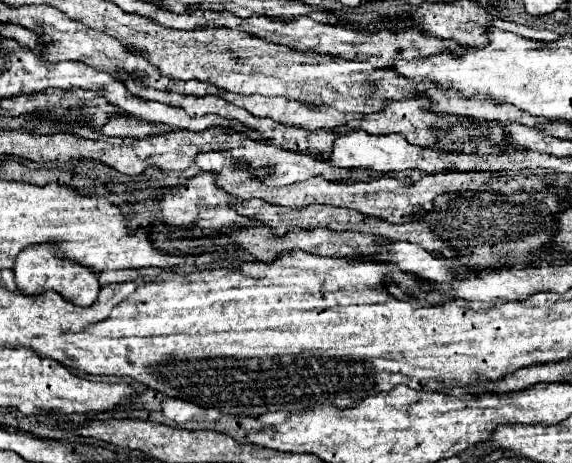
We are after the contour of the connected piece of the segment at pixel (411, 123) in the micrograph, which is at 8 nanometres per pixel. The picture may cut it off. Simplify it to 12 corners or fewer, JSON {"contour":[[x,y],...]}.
{"contour":[[427,98],[387,102],[377,114],[347,114],[369,134],[403,134],[433,148],[439,134],[487,120],[439,114]]}

